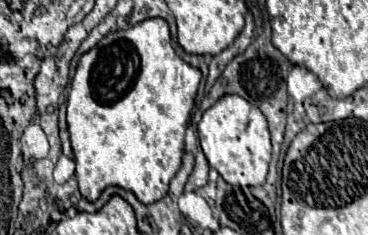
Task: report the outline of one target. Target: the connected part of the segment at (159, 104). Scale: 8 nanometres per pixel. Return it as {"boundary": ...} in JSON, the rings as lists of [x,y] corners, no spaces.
{"boundary":[[[161,17],[145,19],[123,31],[117,29],[83,53],[67,95],[67,127],[81,195],[95,201],[105,187],[119,185],[133,191],[141,203],[161,199],[169,189],[169,181],[181,167],[185,127],[189,123],[199,81],[201,71],[175,53],[167,21]]]}

